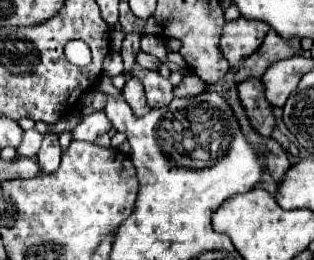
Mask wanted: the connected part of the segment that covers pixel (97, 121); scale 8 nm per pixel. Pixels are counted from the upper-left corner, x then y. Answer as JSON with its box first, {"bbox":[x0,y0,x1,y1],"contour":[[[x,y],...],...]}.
{"bbox":[71,111,111,141],"contour":[[[95,111],[95,113],[83,117],[71,135],[75,141],[95,141],[109,129],[111,129],[111,121],[107,119],[107,115],[103,111]]]}

